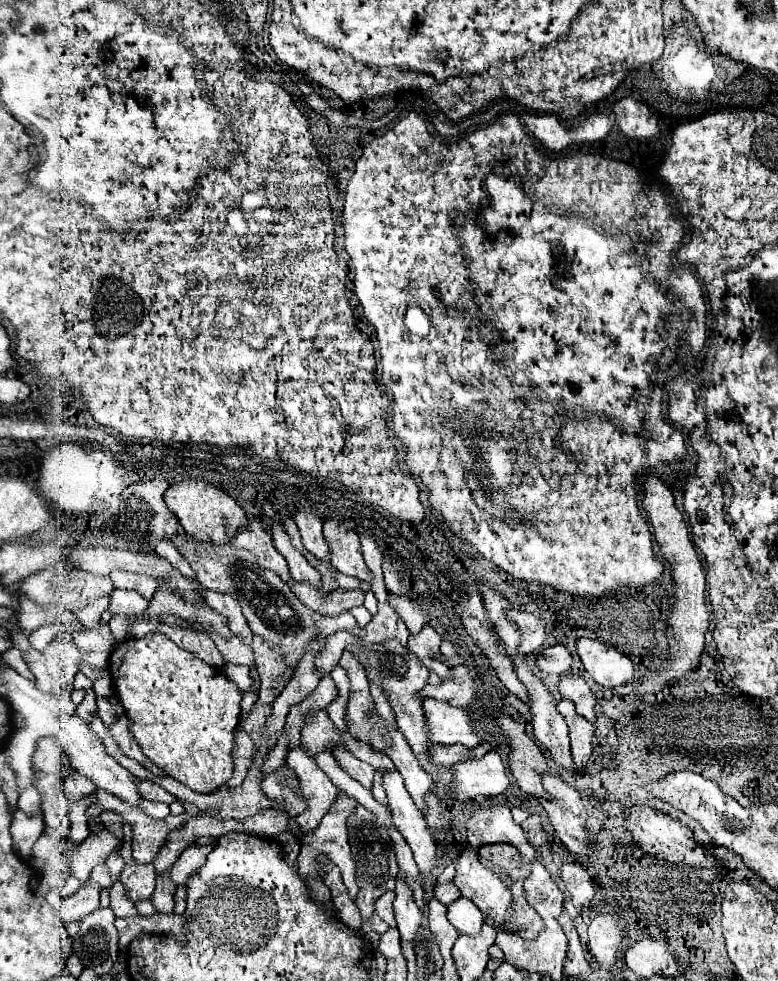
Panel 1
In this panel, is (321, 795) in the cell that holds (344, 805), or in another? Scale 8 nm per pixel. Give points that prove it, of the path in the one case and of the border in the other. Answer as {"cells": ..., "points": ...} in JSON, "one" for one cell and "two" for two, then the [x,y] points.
{"cells":"two","points":[[304,834],[308,834],[319,827],[323,816],[329,812],[333,802],[335,802],[338,790]]}

